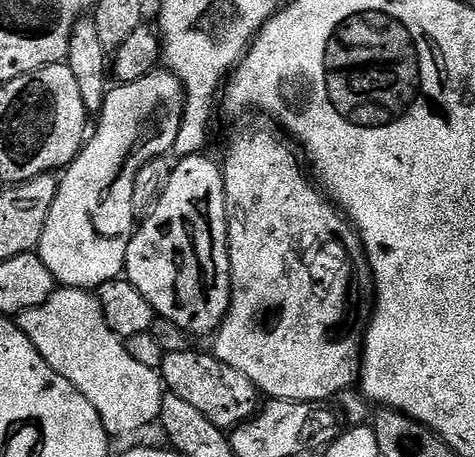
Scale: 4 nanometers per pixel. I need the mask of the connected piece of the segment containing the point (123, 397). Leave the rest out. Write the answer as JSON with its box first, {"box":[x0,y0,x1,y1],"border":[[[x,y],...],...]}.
{"box":[18,287,166,436],"border":[[[60,287],[53,291],[42,305],[34,305],[34,309],[23,311],[18,316],[18,326],[22,329],[22,333],[26,333],[26,337],[30,337],[34,349],[42,353],[50,369],[66,377],[66,381],[70,381],[70,385],[74,385],[74,389],[78,389],[78,393],[82,393],[82,397],[86,397],[86,401],[90,401],[90,405],[98,409],[98,417],[109,436],[132,435],[135,431],[150,426],[151,423],[153,426],[159,420],[160,406],[164,400],[166,388],[157,369],[146,369],[146,365],[141,365],[138,361],[134,361],[134,357],[130,357],[127,342],[119,339],[114,329],[106,325],[102,305],[91,290]]]}

